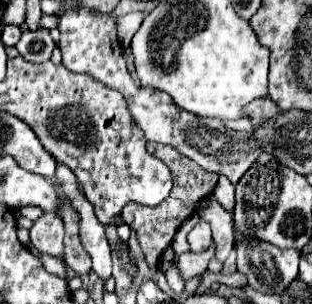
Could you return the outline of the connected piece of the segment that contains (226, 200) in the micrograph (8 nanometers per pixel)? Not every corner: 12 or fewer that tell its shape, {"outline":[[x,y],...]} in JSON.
{"outline":[[218,179],[214,197],[228,213],[234,211],[234,185]]}

